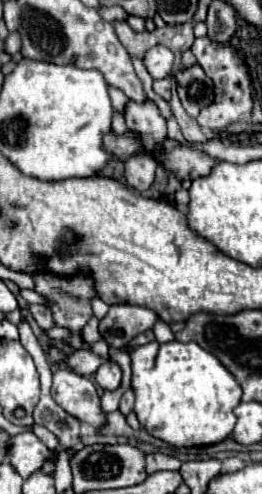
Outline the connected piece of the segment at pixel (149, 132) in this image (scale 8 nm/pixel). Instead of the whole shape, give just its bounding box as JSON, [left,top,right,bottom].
[125,100,167,148]

